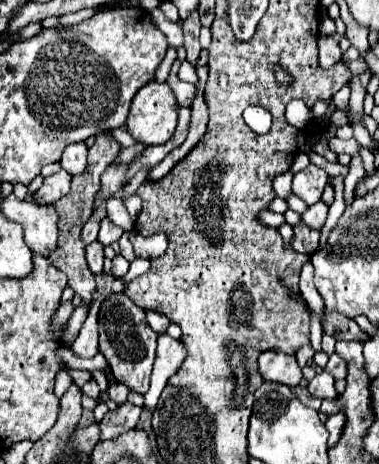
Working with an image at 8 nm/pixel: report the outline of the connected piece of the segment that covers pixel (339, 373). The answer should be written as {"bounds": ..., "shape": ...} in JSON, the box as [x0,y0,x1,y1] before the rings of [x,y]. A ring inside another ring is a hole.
{"bounds":[325,354,347,378],"shape":[[[337,354],[329,356],[329,362],[325,366],[325,370],[333,376],[333,378],[345,378],[347,376],[347,364],[343,358],[339,358]]]}

